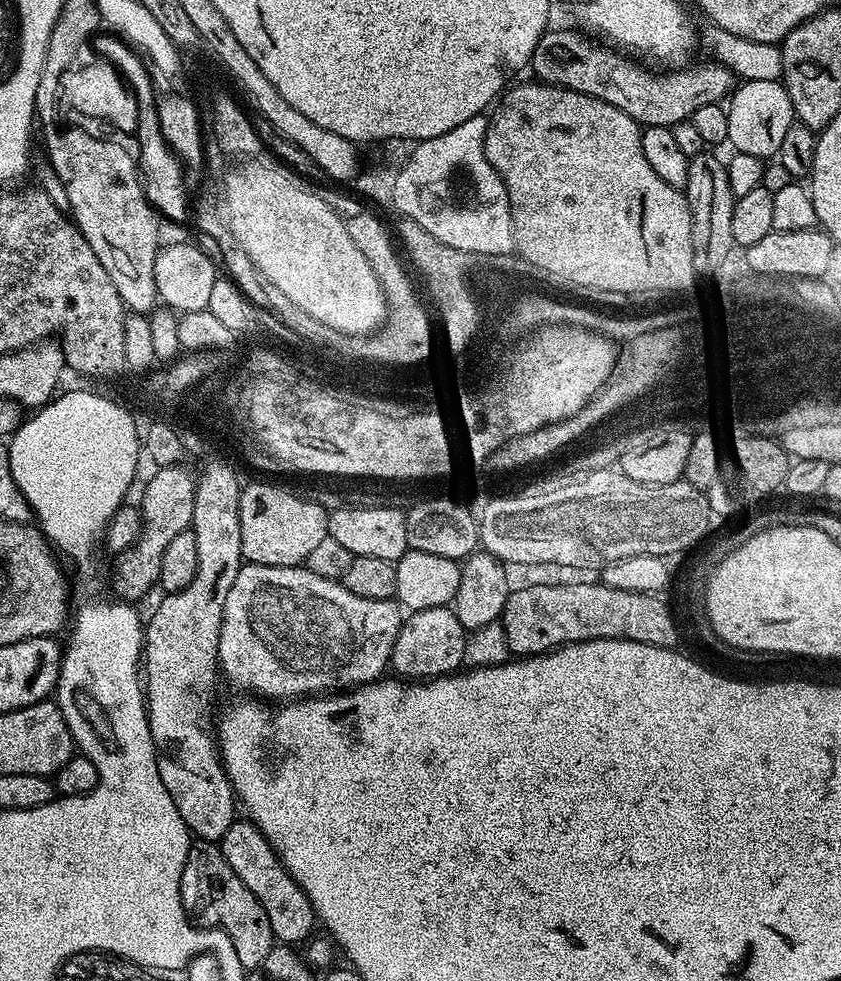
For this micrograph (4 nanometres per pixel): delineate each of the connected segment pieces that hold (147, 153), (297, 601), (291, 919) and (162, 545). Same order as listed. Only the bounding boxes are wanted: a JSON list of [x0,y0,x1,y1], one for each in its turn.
[[92,34,186,190],[218,563,402,702],[218,818,318,946],[112,464,196,602]]

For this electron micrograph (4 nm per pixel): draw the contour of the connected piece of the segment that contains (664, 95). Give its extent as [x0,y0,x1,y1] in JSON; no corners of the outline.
[530,26,738,128]

